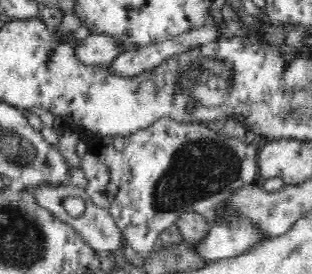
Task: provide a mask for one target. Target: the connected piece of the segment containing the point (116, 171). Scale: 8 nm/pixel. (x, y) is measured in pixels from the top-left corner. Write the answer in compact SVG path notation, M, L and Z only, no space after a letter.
M165 117L129 136L95 135L88 138L87 151L80 158L79 164L88 180L87 194L98 208L110 213L127 244L132 249L135 248L137 253L151 253L163 230L170 228L171 224L177 224L177 220L173 220L173 212L175 216L195 212L216 224L218 218L215 211L218 206L227 201L241 186L259 182L257 158L261 140L247 144L244 139L212 131L206 123L181 123Z

